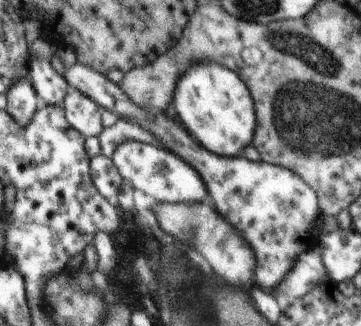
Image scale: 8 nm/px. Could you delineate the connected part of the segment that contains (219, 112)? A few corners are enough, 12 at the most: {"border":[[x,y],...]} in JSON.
{"border":[[215,62],[176,84],[186,130],[218,156],[256,132],[246,83]]}

